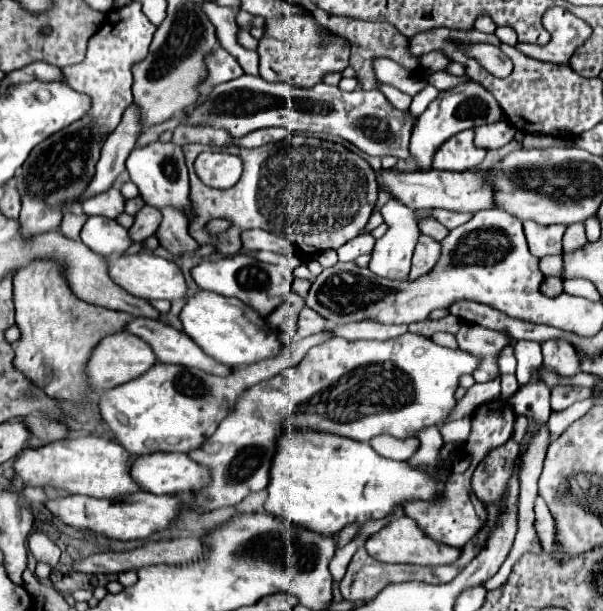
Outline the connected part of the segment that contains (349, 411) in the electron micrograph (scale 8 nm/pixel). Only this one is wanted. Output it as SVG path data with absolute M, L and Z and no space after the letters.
M405 333L389 341L327 339L309 349L303 361L279 375L253 385L219 423L213 437L187 453L211 471L211 481L195 491L193 509L209 513L241 503L269 481L269 467L283 423L337 433L355 441L377 435L413 437L419 429L441 425L455 405L459 377L473 373L477 359L461 349L435 345L421 335Z

